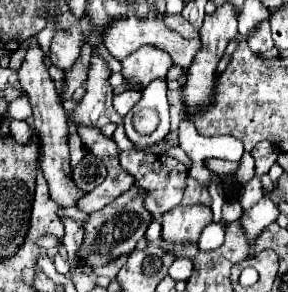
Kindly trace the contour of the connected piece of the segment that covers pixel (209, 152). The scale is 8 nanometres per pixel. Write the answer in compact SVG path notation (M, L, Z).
M183 106L181 110L181 122L179 122L179 146L187 152L187 156L191 158L191 170L189 170L189 176L207 184L209 188L209 194L211 194L211 210L213 210L213 220L215 222L221 222L221 206L225 204L225 194L223 194L223 186L221 186L221 178L217 174L213 174L205 164L203 160L205 158L221 158L221 160L231 160L231 162L239 162L241 156L243 156L243 144L237 140L237 138L231 138L231 136L215 136L215 138L205 138L201 136L195 126L193 126L193 120L191 116L187 114L187 108Z

